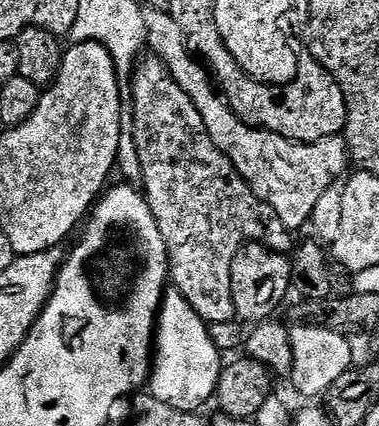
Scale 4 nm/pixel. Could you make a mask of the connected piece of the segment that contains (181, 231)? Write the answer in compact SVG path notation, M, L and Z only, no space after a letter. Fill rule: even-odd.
M143 54L132 78L134 147L138 150L138 167L142 170L141 186L156 217L156 225L160 225L160 233L164 233L173 286L207 324L228 322L236 314L232 299L232 259L237 250L247 241L257 241L286 253L295 246L295 236L282 224L280 217L276 217L274 210L246 184L244 177L240 177L234 162L214 144L212 137L208 137L204 117L200 117L196 105L192 105L192 97L176 85L172 73L158 55Z

